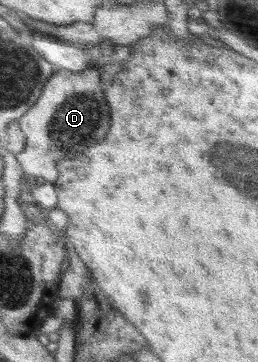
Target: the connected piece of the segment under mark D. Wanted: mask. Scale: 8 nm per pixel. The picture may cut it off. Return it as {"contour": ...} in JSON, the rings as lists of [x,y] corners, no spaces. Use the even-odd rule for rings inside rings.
{"contour":[[[99,68],[79,72],[55,70],[47,79],[39,97],[31,108],[17,120],[26,138],[23,152],[16,155],[25,176],[41,176],[47,182],[58,179],[56,164],[67,157],[74,157],[101,140],[109,130],[109,108],[101,94]]]}

